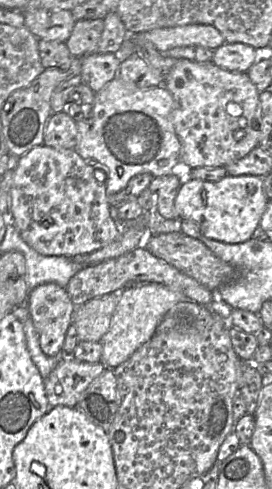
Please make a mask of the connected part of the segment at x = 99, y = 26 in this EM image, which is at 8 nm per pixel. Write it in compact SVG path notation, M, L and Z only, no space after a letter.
M104 19L77 20L73 31L65 41L73 57L84 57L95 52L104 29Z

